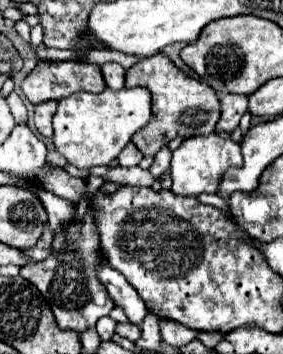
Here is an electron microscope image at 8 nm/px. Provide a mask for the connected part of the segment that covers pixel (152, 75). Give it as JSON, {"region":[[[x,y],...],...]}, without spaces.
{"region":[[[155,54],[133,64],[127,70],[125,86],[143,86],[153,98],[153,116],[149,124],[133,134],[133,144],[139,148],[139,152],[143,152],[143,156],[155,156],[177,136],[191,138],[211,134],[219,122],[221,106],[215,90],[191,76],[185,76],[165,54]]]}

